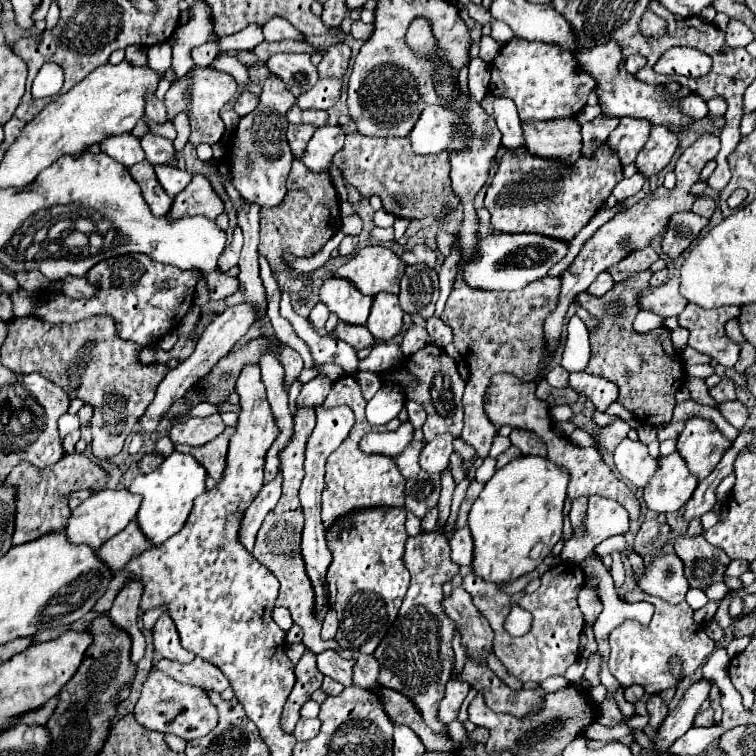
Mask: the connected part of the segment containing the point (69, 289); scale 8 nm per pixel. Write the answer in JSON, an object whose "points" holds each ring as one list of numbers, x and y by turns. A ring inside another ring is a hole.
{"points":[[66,276,62,280,62,292,66,296,72,296,72,298,86,298,86,296,94,294,94,286,88,284,88,280,84,280,84,278]]}

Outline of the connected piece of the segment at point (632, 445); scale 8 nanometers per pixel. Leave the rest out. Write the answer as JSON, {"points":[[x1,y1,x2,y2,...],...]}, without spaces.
{"points":[[628,438,614,450,614,464,620,476,636,488,644,488,646,480,654,474,654,468,658,468,658,460,650,458,648,448,642,442,632,442]]}

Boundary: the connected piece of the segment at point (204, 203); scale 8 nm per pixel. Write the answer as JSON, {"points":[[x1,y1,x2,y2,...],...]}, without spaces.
{"points":[[194,176,186,190,182,190,172,204,170,218,182,218,190,214,202,214,214,220,218,214,224,212,224,202,214,192,210,180,206,176]]}

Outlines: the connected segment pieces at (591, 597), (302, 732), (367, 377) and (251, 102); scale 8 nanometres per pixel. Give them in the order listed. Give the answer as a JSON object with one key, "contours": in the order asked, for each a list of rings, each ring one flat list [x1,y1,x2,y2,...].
{"contours":[[[587,586,581,588,577,600,584,615,585,625,593,627,597,617,603,610,601,600,598,598,596,592]],[[300,718,296,728,294,728,294,738,298,742,306,742,306,740,312,740,316,734,318,734,318,728,320,728,320,720,314,718,314,720,304,720]],[[356,372,354,376,356,376,356,380,358,380,360,388,362,388,362,396,366,396,364,400,366,400,366,402,372,400,372,396,374,396,374,394,378,392,378,388,382,386,380,378,378,378,376,374,372,374,372,372]],[[242,92,234,104,234,110,238,116,246,116,250,110,254,110,258,106,258,96,252,92]]]}

